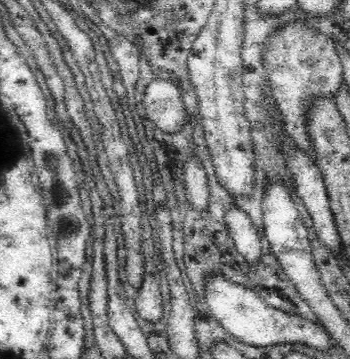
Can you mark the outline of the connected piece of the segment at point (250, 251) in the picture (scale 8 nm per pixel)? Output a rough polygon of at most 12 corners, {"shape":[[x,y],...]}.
{"shape":[[233,203],[224,218],[239,254],[261,262],[260,239],[249,215]]}

